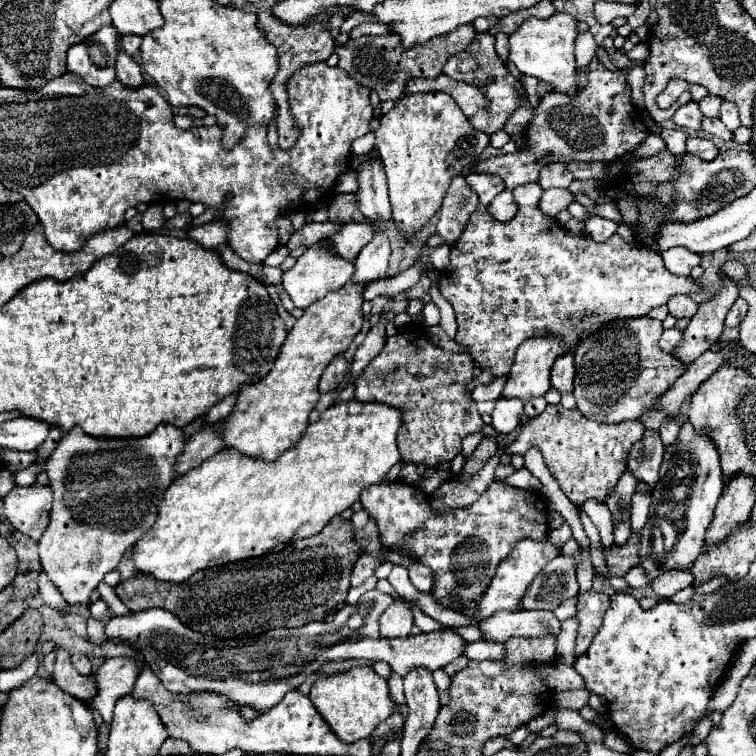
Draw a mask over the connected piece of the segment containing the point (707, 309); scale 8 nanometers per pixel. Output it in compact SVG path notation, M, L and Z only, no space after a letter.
M725 279L721 293L715 299L699 305L699 311L695 313L695 317L691 317L687 329L683 331L681 343L675 347L673 357L689 365L707 349L711 349L711 345L715 345L721 337L725 315L729 313L737 297L737 285L731 279Z

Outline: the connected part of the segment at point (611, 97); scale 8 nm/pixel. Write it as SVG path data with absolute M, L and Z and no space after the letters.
M593 59L589 65L589 85L575 97L561 93L547 93L541 97L537 115L531 119L527 149L513 155L491 157L479 163L473 171L499 175L507 183L507 189L515 189L537 182L543 165L547 163L569 163L571 159L613 163L627 153L633 153L649 135L641 117L633 117L633 113L637 113L637 109L631 103L625 77L605 69L599 59Z

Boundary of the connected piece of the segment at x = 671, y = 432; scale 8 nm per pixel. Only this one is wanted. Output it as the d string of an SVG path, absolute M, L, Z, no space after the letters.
M667 419L661 423L661 429L659 429L659 435L661 435L661 441L665 447L673 445L677 441L677 435L679 435L679 429L681 429L681 421L675 421L675 419Z

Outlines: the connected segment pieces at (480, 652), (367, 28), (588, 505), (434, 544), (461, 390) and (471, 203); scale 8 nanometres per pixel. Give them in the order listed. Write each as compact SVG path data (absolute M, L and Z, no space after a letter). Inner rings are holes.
M485 641L467 643L463 657L467 657L467 659L499 659L499 657L503 657L503 645L493 645L493 643L485 643Z
M361 23L359 27L351 31L351 39L361 37L361 35L387 35L387 29L383 29L383 25L379 23Z
M585 501L583 507L581 507L589 519L597 525L599 533L601 533L601 541L603 541L603 547L605 549L611 549L611 545L615 543L613 541L613 519L611 519L611 511L603 505L603 503L597 503L597 501Z
M493 481L491 487L471 505L465 509L451 509L445 515L437 515L429 507L427 495L405 483L381 483L371 485L361 493L363 509L377 521L379 535L383 545L391 545L395 549L411 549L415 553L415 559L423 565L429 565L433 569L433 587L431 595L437 603L441 603L447 609L459 611L459 605L471 603L471 599L483 597L487 591L487 585L491 583L491 577L495 577L495 569L503 557L511 553L517 541L521 539L545 539L549 533L547 525L547 505L539 493L523 491L519 487L511 487L501 481Z
M405 327L397 335L387 337L383 351L363 369L355 379L355 399L361 403L383 403L389 407L401 409L401 427L397 435L397 447L401 459L407 463L423 463L437 467L445 461L451 461L461 453L461 441L465 435L481 431L483 421L473 403L471 395L465 393L467 383L473 381L473 359L467 353L451 353L429 341L425 327ZM443 403L455 403L455 409L441 409Z
M457 175L451 181L451 187L443 199L443 205L439 209L439 223L437 223L437 231L443 235L443 239L449 245L461 237L475 209L477 209L475 193L467 185L465 177Z

